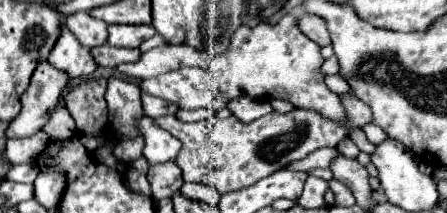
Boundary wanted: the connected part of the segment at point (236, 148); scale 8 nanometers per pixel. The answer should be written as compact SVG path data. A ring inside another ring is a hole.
M294 108L288 114L270 112L250 124L240 122L236 116L230 116L226 120L210 116L200 122L184 124L176 118L176 114L160 116L154 122L182 142L176 166L182 170L184 182L208 184L214 186L220 194L252 186L254 182L284 168L288 162L302 160L318 148L334 148L344 136L348 136L346 126L338 126L314 110L300 108Z

